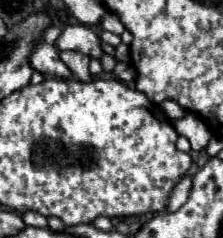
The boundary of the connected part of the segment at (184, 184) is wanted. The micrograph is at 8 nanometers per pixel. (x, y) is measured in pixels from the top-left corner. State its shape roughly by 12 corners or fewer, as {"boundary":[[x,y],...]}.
{"boundary":[[192,174],[184,176],[172,190],[168,212],[184,206],[192,190]]}

